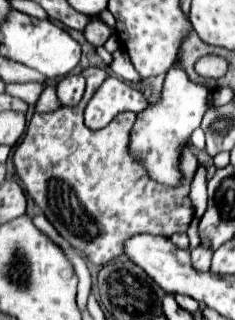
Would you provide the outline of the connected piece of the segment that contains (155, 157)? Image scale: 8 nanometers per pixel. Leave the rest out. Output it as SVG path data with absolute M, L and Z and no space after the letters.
M174 64L164 80L164 88L160 92L160 102L150 104L148 110L140 112L130 136L130 150L132 154L144 162L148 174L160 184L180 184L180 150L188 144L190 134L200 126L202 116L212 108L214 92L208 90L204 84L196 84L188 78L180 64Z

